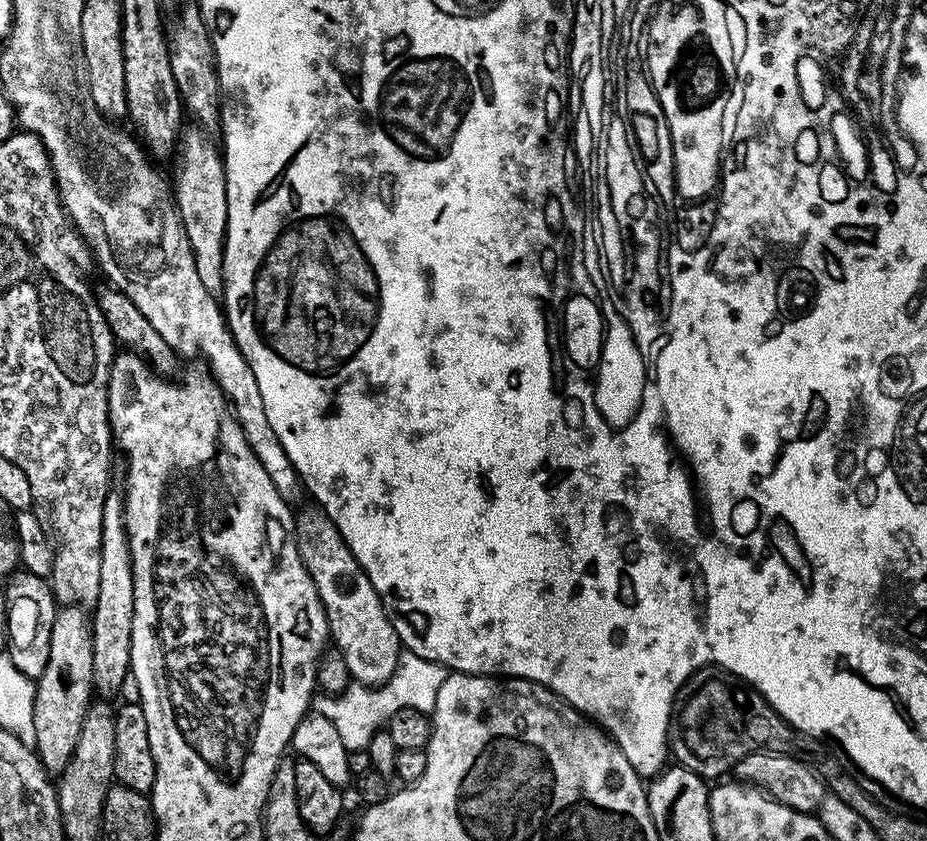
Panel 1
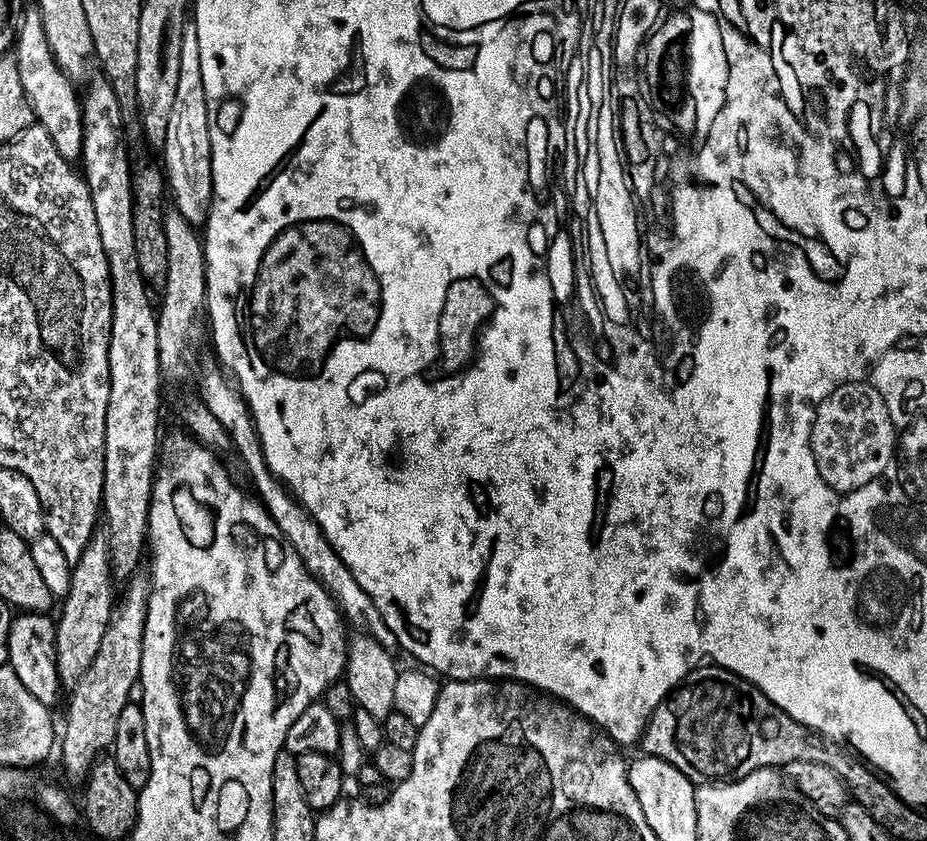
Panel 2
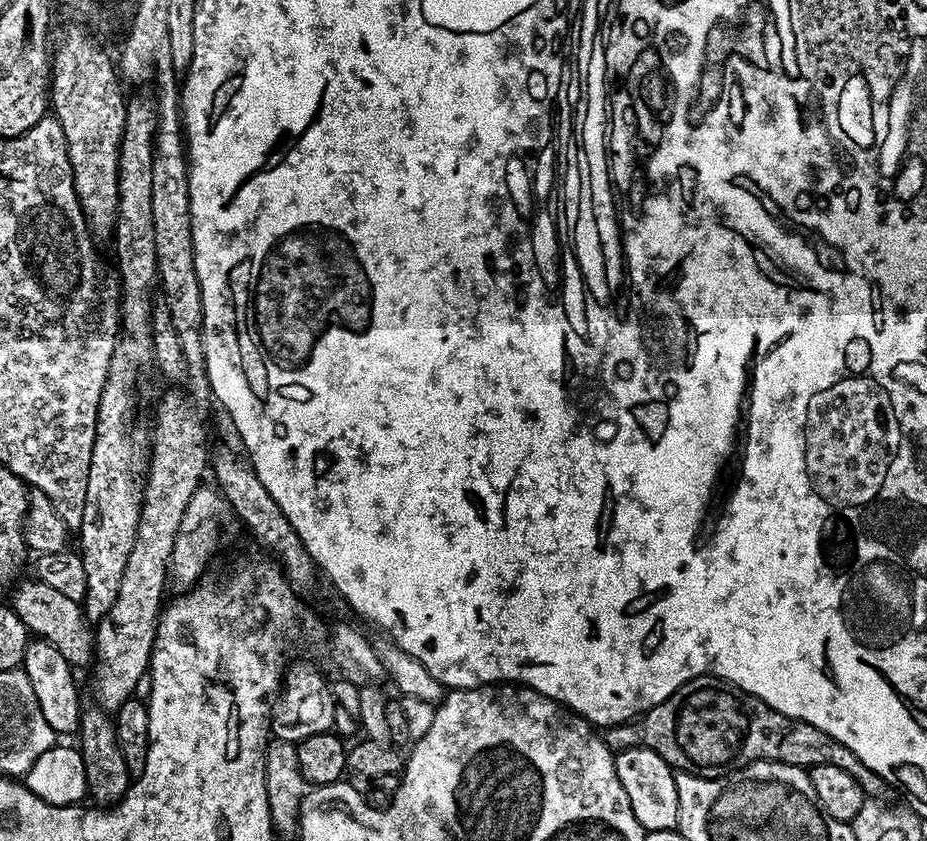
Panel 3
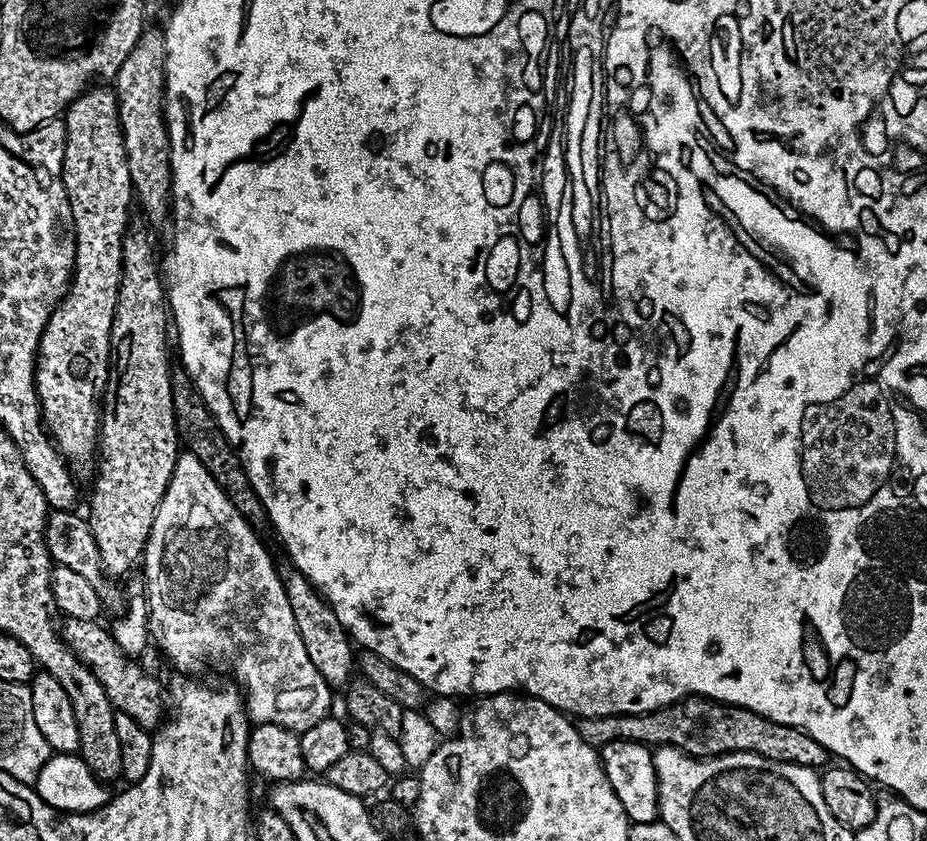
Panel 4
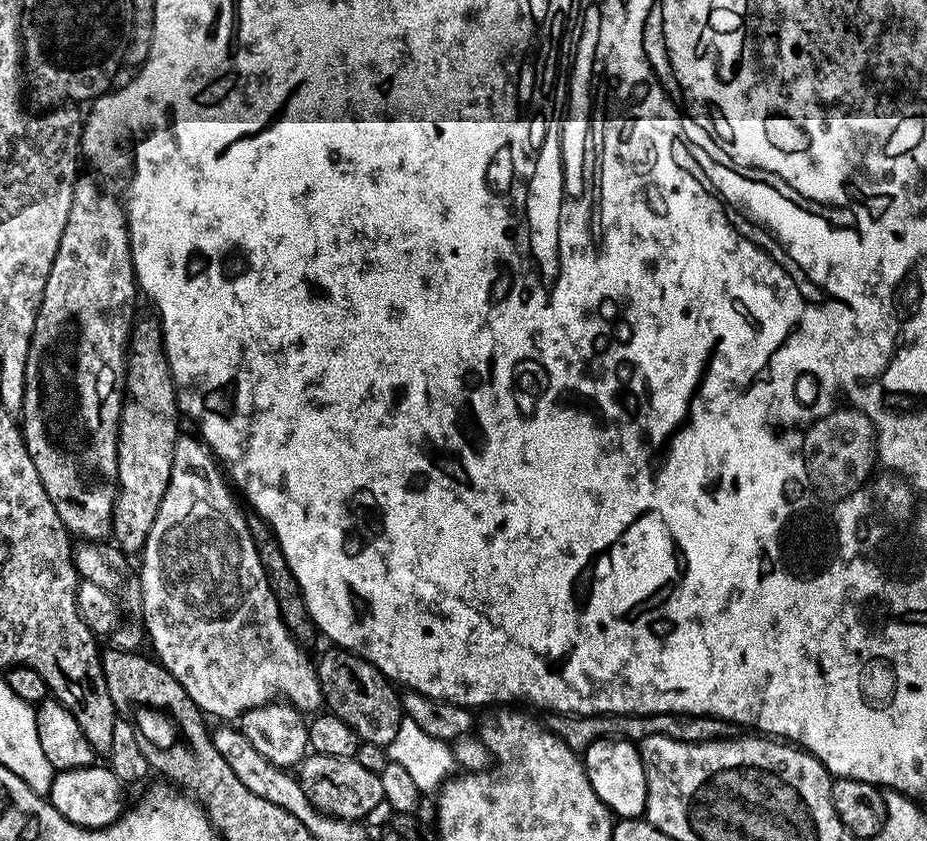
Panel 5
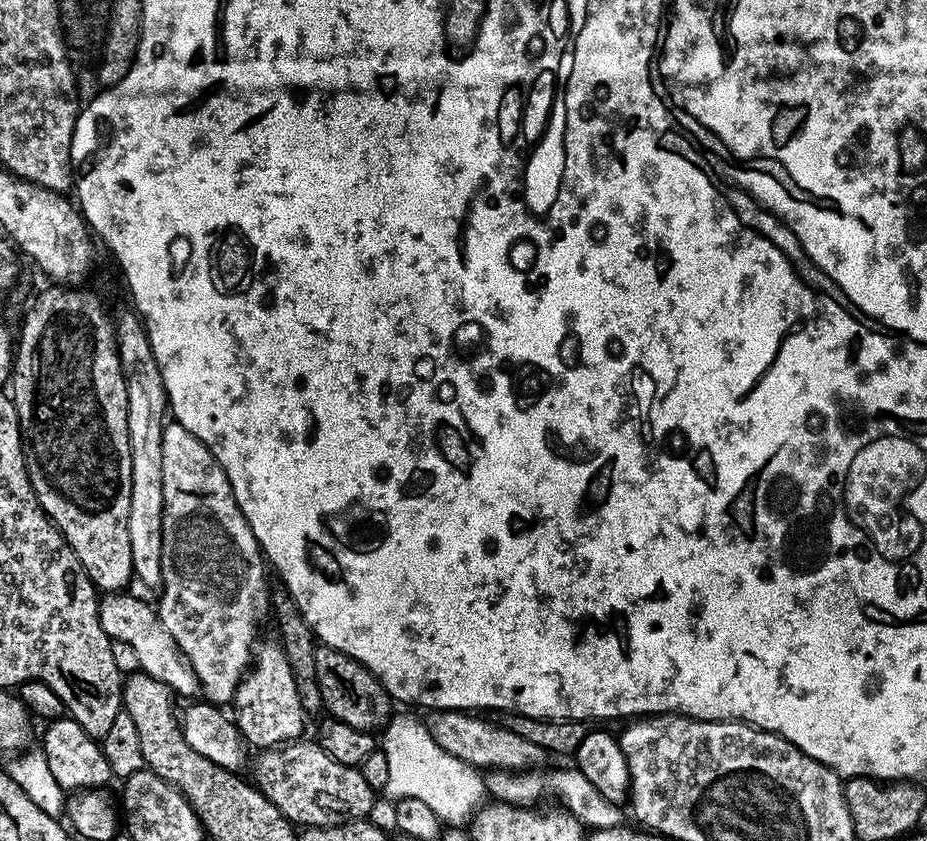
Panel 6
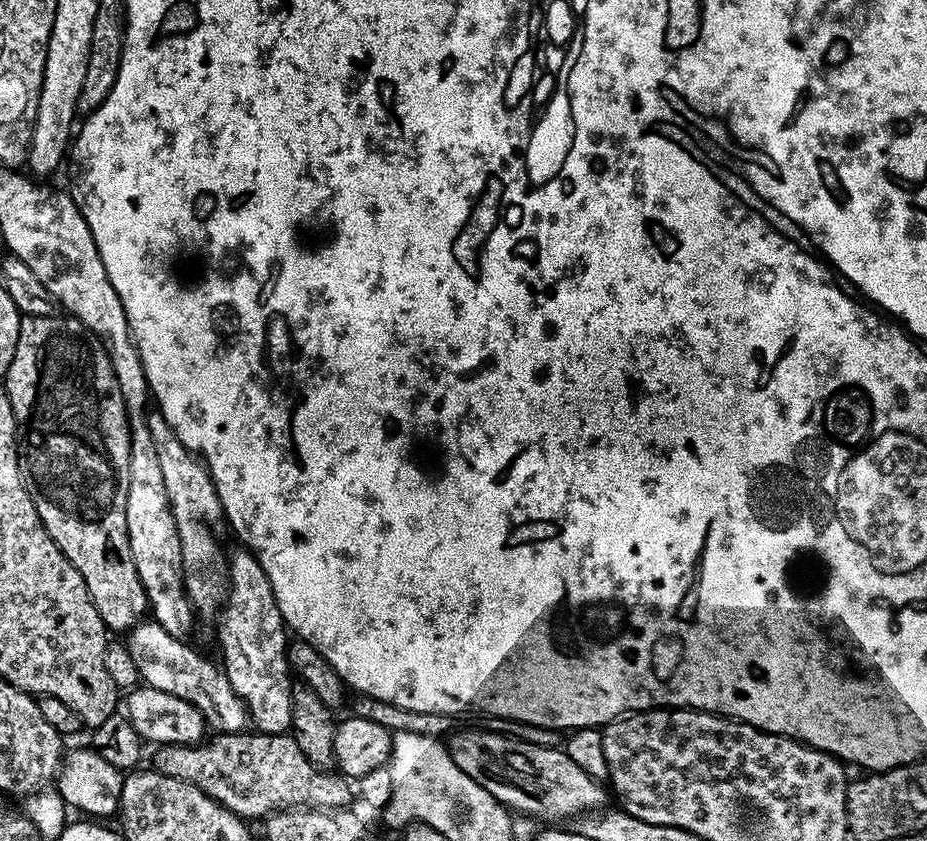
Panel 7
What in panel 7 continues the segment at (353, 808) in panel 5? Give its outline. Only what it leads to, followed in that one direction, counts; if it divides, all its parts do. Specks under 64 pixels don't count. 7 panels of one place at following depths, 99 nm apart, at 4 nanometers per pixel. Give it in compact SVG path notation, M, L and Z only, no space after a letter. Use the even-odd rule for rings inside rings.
M226 732L198 744L165 744L157 747L151 767L170 778L198 786L211 800L229 808L235 816L267 817L277 810L311 806L348 808L354 788L343 775L317 768L309 762L295 735L282 732Z

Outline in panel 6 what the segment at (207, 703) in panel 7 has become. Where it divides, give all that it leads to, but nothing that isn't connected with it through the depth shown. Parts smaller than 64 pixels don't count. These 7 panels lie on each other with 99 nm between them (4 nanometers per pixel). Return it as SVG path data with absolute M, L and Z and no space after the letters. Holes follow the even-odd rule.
M104 594L99 597L102 630L106 630L109 640L127 642L134 649L134 654L138 654L139 671L158 678L158 682L172 689L177 697L197 695L200 692L198 678L190 662L178 650L174 638L170 638L166 626L162 626L159 611L146 601L128 595Z

